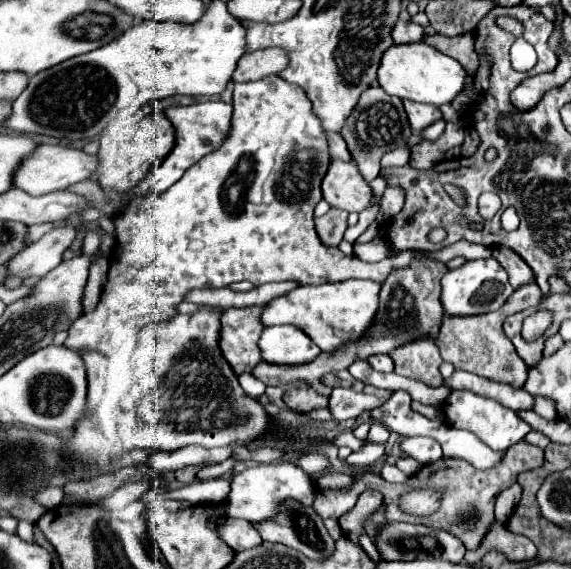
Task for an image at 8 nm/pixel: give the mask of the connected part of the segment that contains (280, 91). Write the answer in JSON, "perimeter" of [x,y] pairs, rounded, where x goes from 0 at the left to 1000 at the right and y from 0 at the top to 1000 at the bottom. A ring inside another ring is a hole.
{"perimeter":[[[468,134],[450,144],[412,148],[408,162],[408,207],[405,228],[391,253],[338,288],[320,313],[285,341],[243,344],[198,383],[201,394],[201,436],[194,446],[187,499],[180,503],[177,527],[163,548],[149,548],[124,569],[114,608],[131,619],[173,619],[198,626],[229,601],[240,583],[257,573],[299,559],[306,538],[320,517],[338,506],[387,506],[405,496],[433,492],[447,503],[468,496],[520,496],[524,503],[601,496],[611,489],[674,496],[685,475],[713,471],[727,453],[755,453],[783,460],[800,450],[816,457],[851,455],[862,450],[862,436],[807,422],[769,441],[751,439],[695,443],[660,464],[629,457],[625,450],[604,450],[594,436],[569,432],[548,394],[548,366],[566,348],[562,313],[576,295],[573,246],[559,211],[545,197],[545,179],[527,165],[527,155],[506,151],[489,134]]]}

